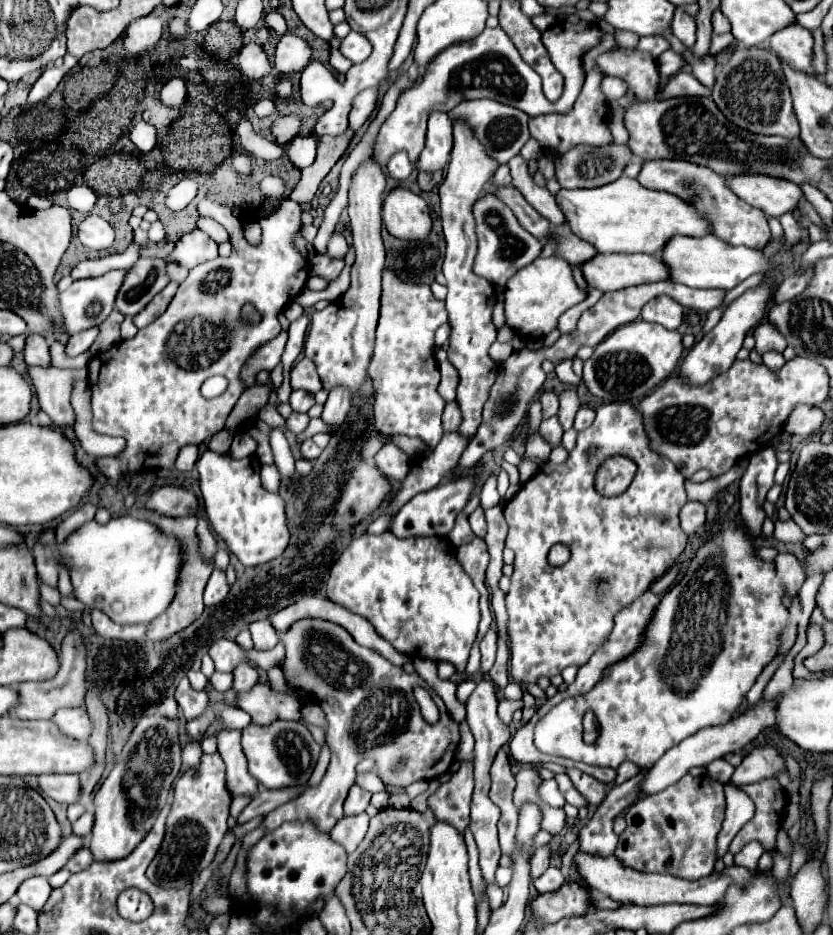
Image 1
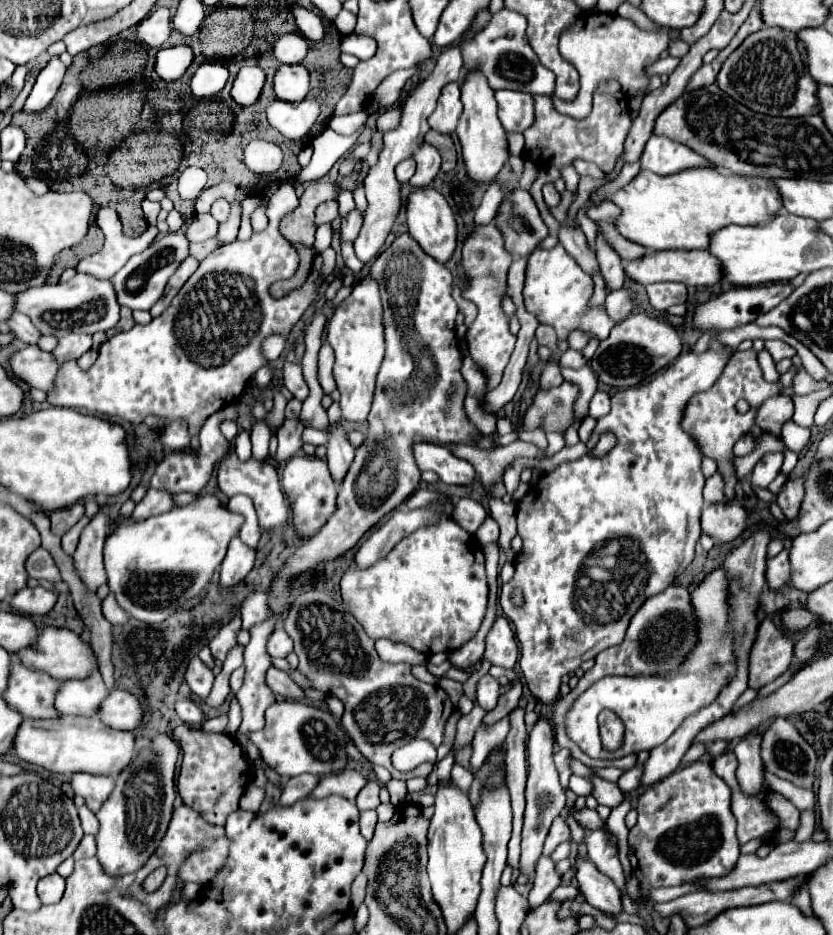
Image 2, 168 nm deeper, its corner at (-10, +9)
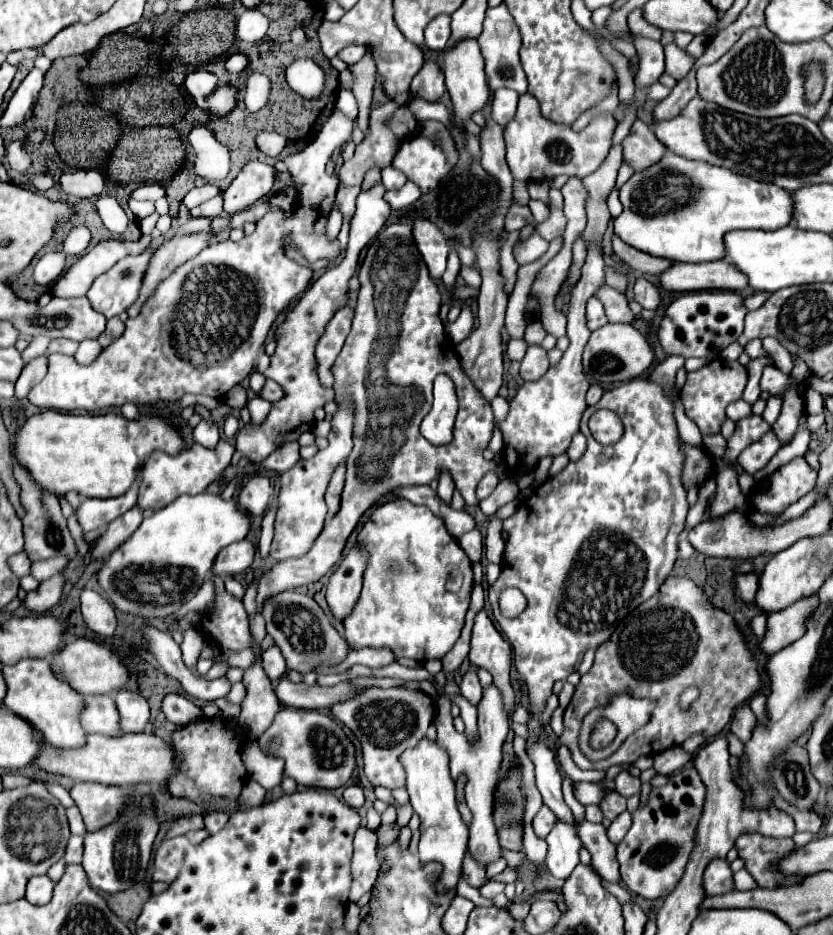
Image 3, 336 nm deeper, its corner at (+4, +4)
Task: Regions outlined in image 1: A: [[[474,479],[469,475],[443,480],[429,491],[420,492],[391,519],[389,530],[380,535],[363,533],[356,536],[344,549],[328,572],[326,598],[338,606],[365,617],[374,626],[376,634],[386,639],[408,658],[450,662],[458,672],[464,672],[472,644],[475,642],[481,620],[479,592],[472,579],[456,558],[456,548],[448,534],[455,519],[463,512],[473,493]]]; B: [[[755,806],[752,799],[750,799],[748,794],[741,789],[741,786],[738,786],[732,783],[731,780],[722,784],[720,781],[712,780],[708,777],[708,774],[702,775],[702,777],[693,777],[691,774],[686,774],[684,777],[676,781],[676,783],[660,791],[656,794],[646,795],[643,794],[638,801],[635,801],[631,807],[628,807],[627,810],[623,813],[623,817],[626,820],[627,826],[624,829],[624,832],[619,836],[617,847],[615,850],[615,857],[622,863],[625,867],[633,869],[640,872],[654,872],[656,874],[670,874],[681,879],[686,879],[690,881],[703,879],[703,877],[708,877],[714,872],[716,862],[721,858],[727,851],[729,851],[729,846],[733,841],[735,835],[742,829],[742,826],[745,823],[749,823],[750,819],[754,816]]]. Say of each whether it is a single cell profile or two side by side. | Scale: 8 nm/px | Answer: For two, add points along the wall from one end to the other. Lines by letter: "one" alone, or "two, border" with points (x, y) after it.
A: two, border (389, 529), (396, 537), (400, 538), (412, 535), (446, 536)
B: two, border (724, 784), (724, 817), (716, 836), (716, 854), (719, 857)

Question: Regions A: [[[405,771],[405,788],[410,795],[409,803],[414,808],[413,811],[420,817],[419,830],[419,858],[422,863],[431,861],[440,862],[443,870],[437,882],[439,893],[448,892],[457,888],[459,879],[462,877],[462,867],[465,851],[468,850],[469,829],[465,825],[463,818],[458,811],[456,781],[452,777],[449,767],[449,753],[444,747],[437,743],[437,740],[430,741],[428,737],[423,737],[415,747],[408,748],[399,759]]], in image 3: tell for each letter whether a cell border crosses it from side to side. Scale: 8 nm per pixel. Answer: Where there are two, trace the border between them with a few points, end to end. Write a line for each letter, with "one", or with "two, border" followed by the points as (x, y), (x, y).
A: one

